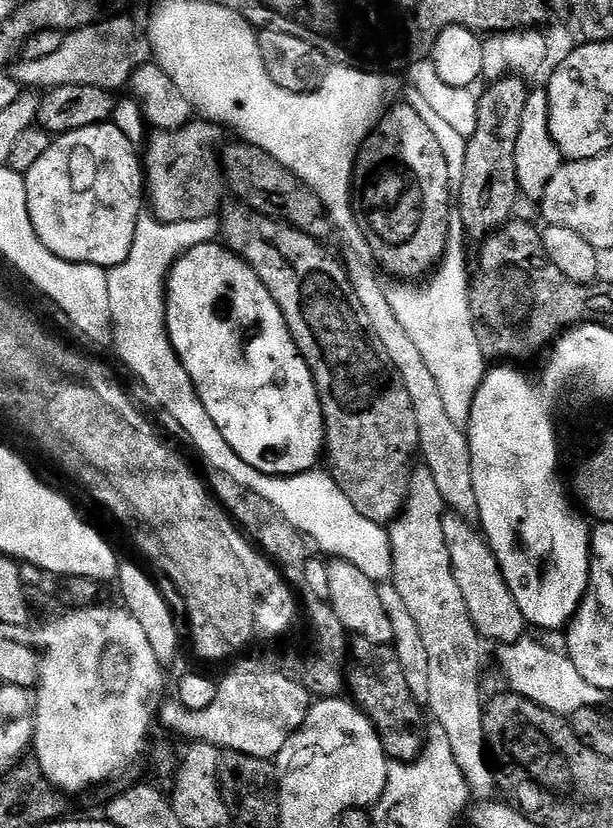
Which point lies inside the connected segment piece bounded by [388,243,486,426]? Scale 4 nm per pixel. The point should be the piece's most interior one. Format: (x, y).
(439, 319)

